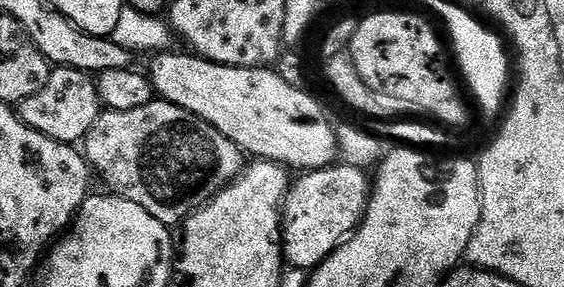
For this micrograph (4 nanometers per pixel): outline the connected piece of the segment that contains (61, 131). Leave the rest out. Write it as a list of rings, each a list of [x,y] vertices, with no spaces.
[[[56,66],[41,92],[29,96],[18,103],[17,113],[21,121],[29,128],[41,132],[58,142],[79,144],[86,139],[89,128],[93,128],[101,113],[99,87],[92,75],[77,68]]]

